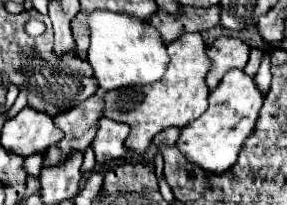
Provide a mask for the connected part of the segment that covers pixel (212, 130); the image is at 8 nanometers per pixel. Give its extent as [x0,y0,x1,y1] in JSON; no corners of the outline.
[175,71,263,175]

